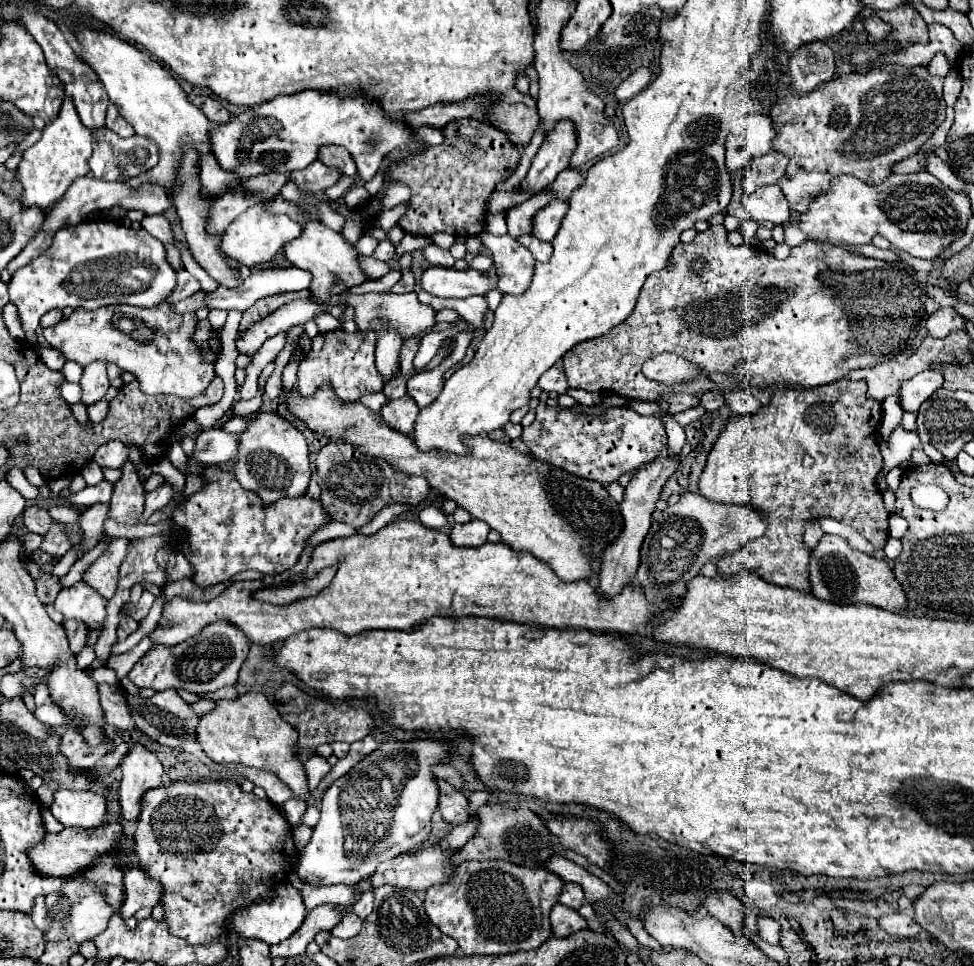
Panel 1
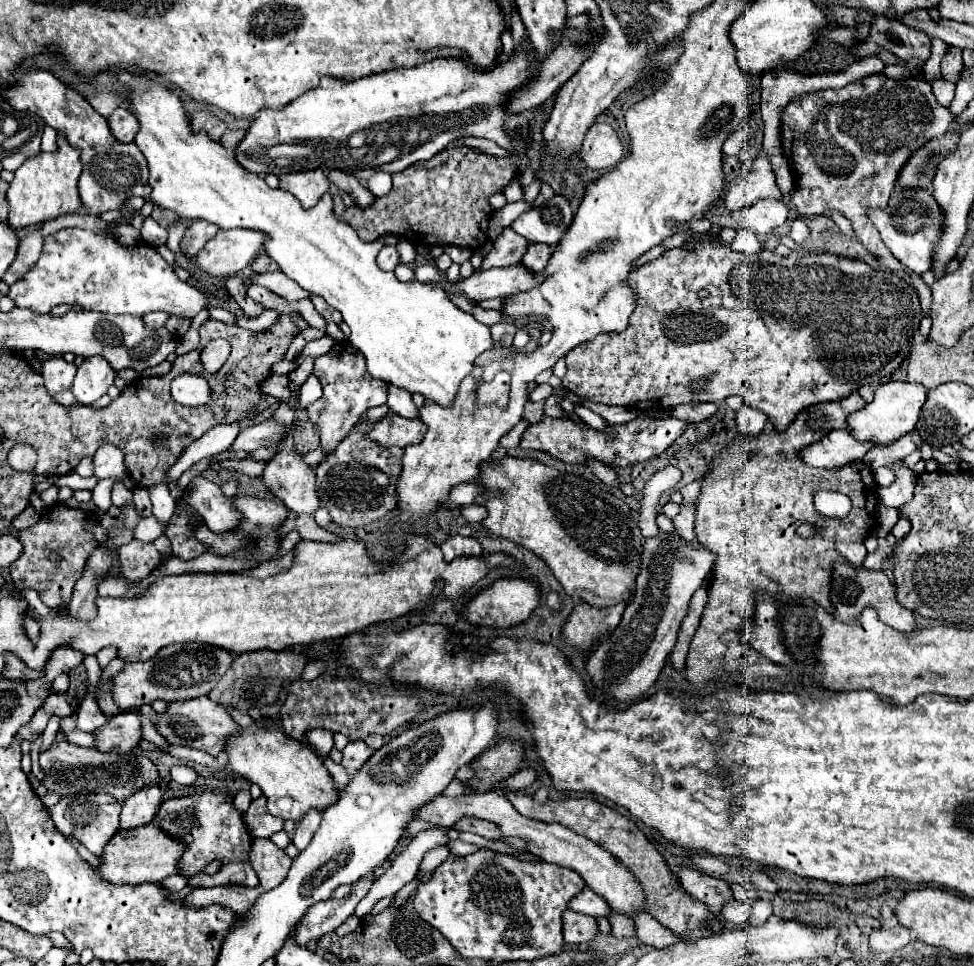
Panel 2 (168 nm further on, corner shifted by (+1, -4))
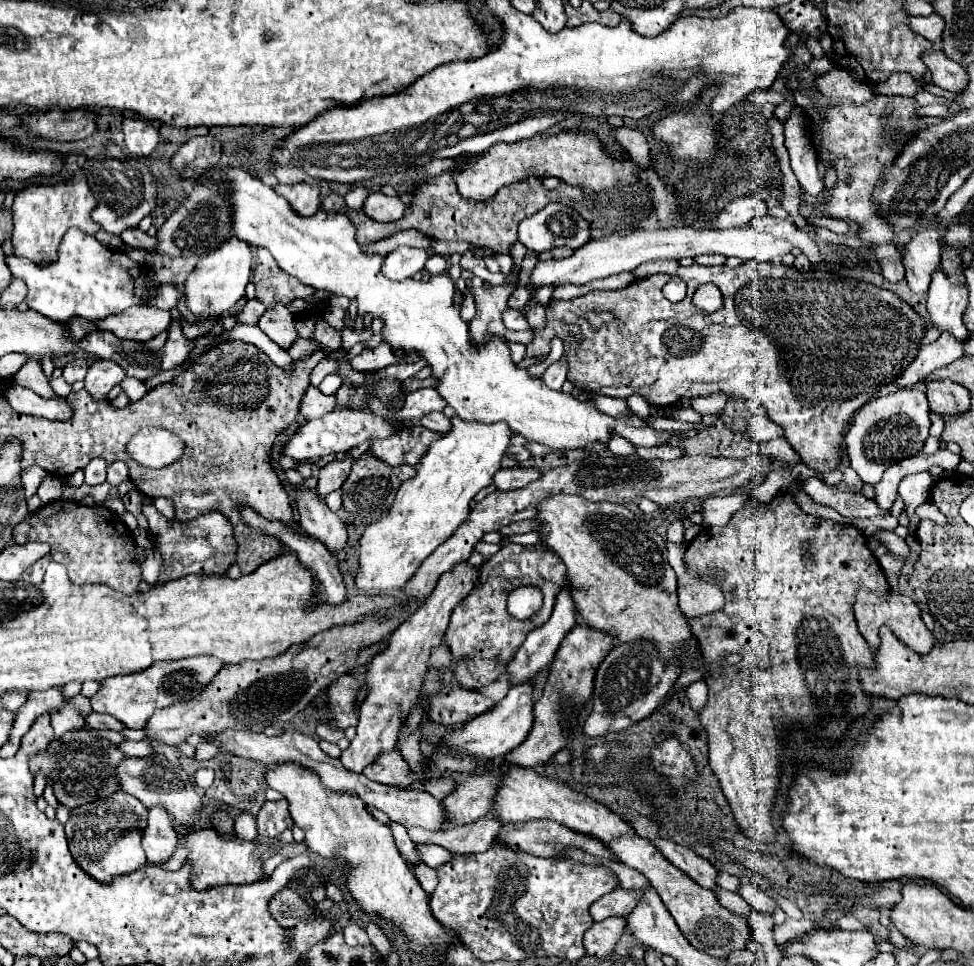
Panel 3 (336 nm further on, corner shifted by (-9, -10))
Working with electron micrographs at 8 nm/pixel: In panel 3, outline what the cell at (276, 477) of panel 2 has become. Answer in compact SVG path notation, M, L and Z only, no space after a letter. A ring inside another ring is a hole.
M297 490L297 506L299 524L307 536L319 540L331 554L337 554L347 546L347 528L343 520L329 510L315 490Z

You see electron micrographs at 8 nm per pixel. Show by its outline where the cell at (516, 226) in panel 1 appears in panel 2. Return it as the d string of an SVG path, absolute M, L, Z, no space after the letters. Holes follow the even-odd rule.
M505 228L501 236L495 240L491 252L483 258L483 268L495 268L495 266L515 266L521 262L521 256L527 250L527 240L523 236L517 236L511 228Z

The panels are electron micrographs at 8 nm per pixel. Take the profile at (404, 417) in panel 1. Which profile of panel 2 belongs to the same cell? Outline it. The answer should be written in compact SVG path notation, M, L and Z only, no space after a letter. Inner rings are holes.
M389 412L379 422L373 424L373 428L367 436L385 448L387 446L405 448L409 444L421 442L423 434L425 434L425 424L419 418L405 420L403 416Z

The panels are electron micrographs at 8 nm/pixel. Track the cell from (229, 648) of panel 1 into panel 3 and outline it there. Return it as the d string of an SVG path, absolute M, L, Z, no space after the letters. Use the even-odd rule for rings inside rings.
M195 656L175 662L155 662L155 666L149 666L147 670L125 676L119 674L103 680L99 692L90 698L91 708L99 714L111 714L113 718L117 718L133 730L141 730L147 726L147 718L151 718L155 710L197 696L221 668L223 664L213 656Z

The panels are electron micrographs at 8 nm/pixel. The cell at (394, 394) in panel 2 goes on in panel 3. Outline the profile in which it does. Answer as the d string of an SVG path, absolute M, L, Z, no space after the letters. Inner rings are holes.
M431 412L421 420L421 426L435 430L435 432L441 432L441 434L447 434L447 430L451 428L451 420L443 412Z

